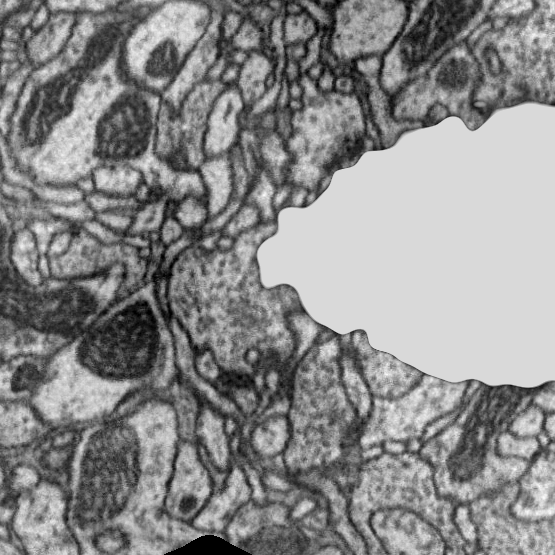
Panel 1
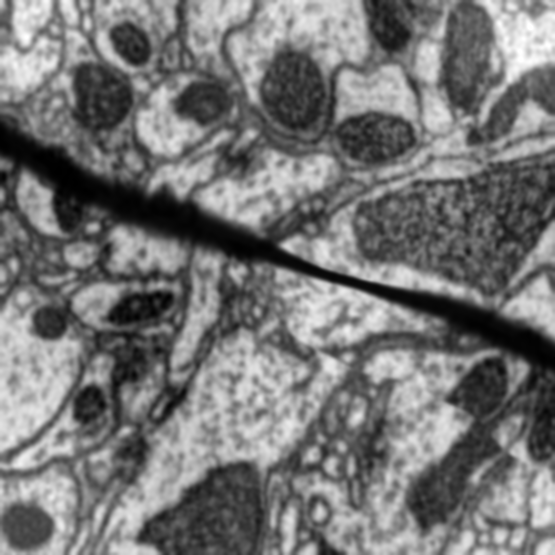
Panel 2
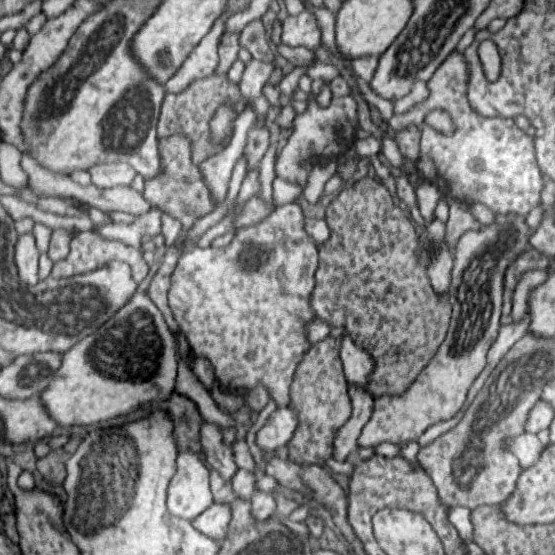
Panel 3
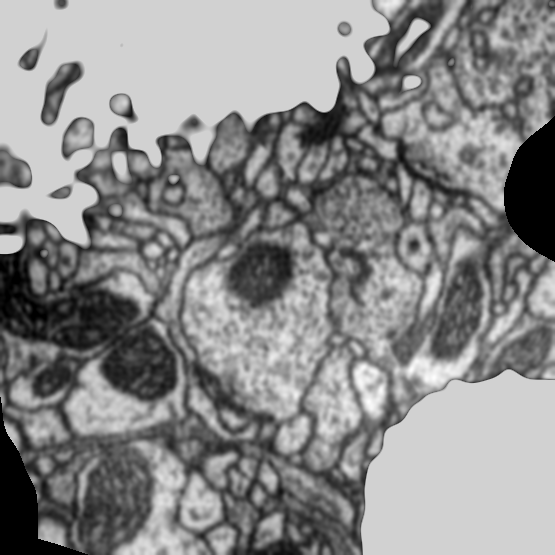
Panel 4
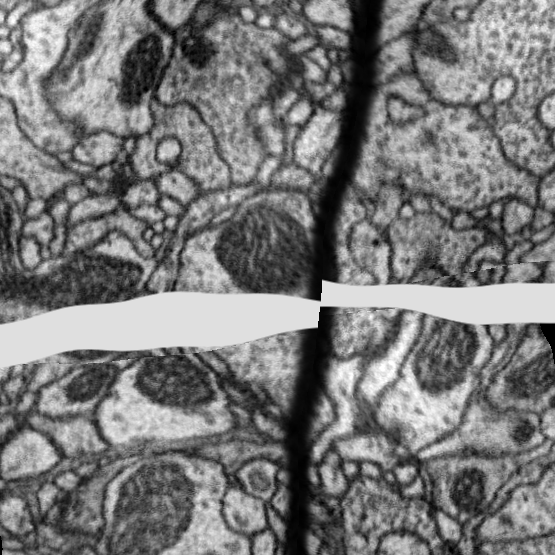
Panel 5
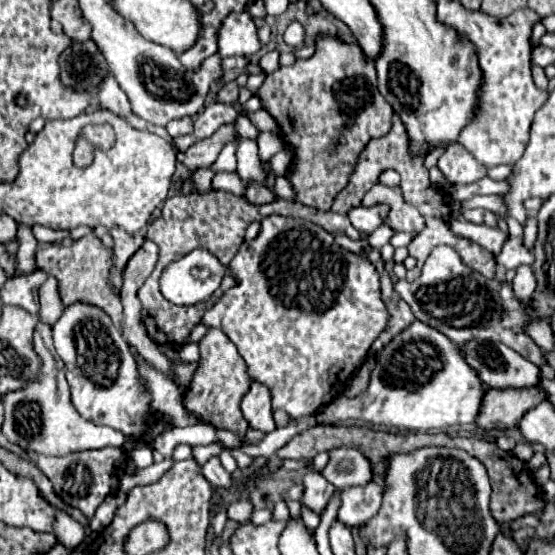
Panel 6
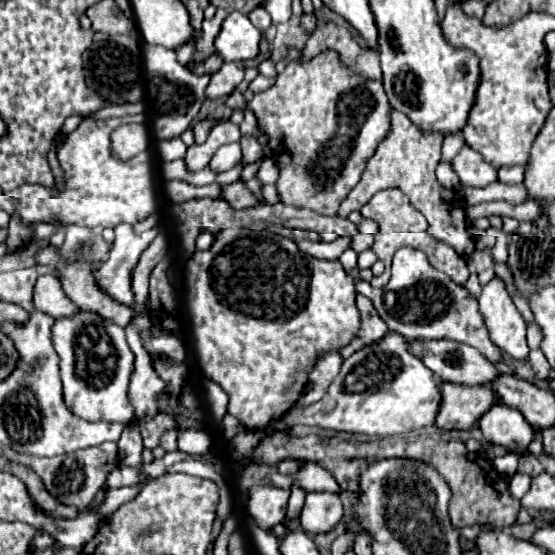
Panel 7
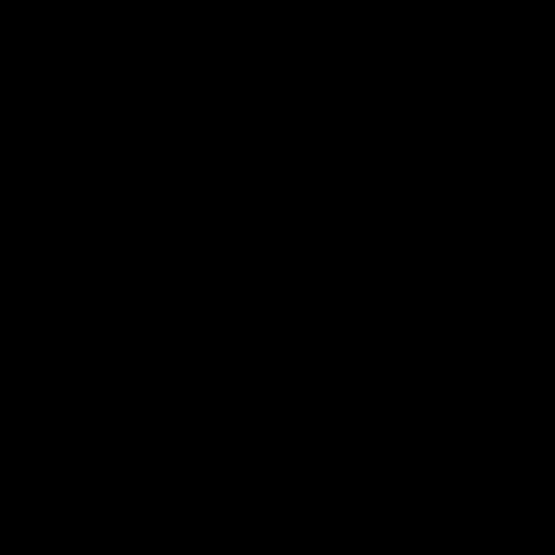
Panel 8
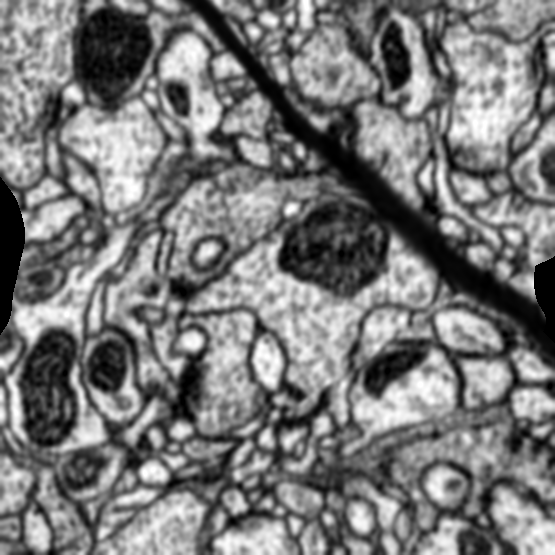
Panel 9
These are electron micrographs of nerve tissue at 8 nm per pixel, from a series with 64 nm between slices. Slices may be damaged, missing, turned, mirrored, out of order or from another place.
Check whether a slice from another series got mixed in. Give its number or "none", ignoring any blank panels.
2

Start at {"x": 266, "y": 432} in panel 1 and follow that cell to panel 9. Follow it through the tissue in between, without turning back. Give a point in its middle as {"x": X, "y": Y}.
{"x": 268, "y": 367}

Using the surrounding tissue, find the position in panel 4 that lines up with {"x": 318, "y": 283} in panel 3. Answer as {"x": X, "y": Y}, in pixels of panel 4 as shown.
{"x": 327, "y": 295}

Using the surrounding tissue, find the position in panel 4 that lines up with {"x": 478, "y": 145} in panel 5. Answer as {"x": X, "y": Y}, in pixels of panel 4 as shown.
{"x": 505, "y": 147}

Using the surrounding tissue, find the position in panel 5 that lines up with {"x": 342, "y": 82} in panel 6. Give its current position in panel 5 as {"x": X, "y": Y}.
{"x": 212, "y": 42}

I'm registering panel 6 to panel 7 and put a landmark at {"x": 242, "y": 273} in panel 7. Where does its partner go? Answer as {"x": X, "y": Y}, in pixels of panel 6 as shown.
{"x": 287, "y": 267}

